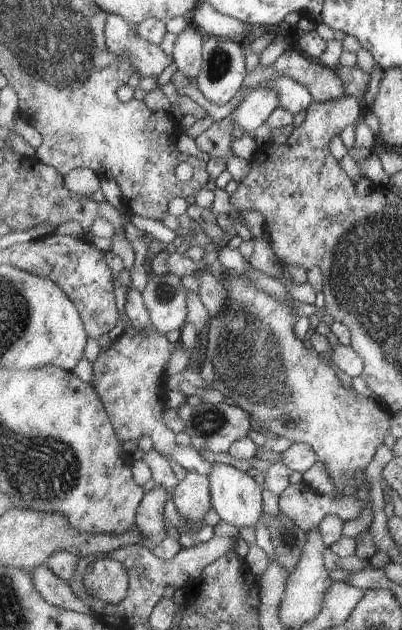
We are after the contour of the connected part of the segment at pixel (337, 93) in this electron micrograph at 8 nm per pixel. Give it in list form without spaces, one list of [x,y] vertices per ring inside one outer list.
[[[298,48],[286,50],[273,66],[276,75],[291,77],[308,87],[318,103],[339,100],[347,95],[345,83],[337,74],[337,70],[326,67],[320,61],[310,61]]]

